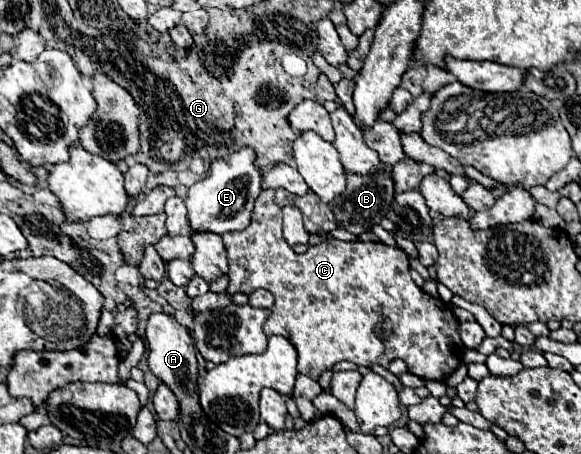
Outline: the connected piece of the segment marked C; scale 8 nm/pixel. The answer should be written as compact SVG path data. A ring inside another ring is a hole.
M272 188L260 192L252 210L250 226L242 232L228 232L222 240L230 262L230 284L226 292L250 294L258 288L272 292L274 306L264 332L280 334L294 344L298 352L296 370L300 374L318 380L324 370L330 370L340 360L350 360L358 366L378 364L388 368L392 360L402 358L408 364L408 372L424 380L446 380L462 364L464 344L458 334L458 318L442 300L428 296L412 282L404 250L382 242L342 242L326 238L324 242L312 246L306 254L296 254L282 238L282 212L280 206L274 204Z

